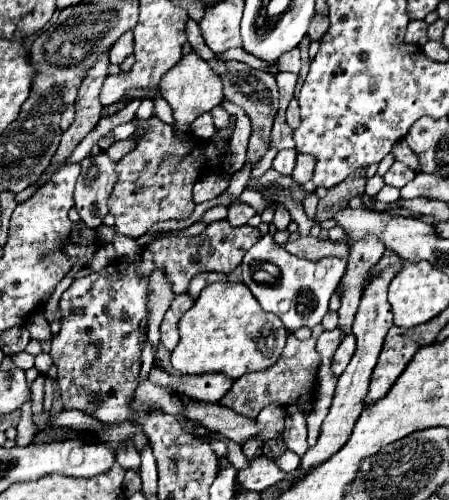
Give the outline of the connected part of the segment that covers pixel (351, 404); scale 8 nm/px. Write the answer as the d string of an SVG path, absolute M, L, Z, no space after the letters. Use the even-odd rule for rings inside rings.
M401 260L399 264L393 264L393 266L387 266L385 272L377 274L365 288L363 296L361 296L361 304L359 304L359 310L355 314L355 322L353 322L353 328L351 332L355 334L357 338L357 350L349 362L349 366L345 368L345 372L339 376L339 382L337 382L337 390L335 390L335 396L333 396L333 404L331 404L331 410L327 414L327 418L323 420L323 426L321 426L321 434L317 438L317 444L311 446L305 456L301 458L301 466L299 466L299 476L295 478L301 480L303 476L307 476L313 468L321 466L323 462L329 460L329 456L333 456L335 452L339 452L343 448L343 444L349 440L351 436L351 430L363 410L363 404L365 404L365 394L369 390L369 380L371 380L371 374L373 374L373 366L377 364L377 358L379 358L379 352L381 352L381 346L383 346L383 340L385 340L385 334L387 330L393 326L393 312L389 308L389 302L387 302L387 286L389 282L395 278L395 274L407 264L407 260Z

